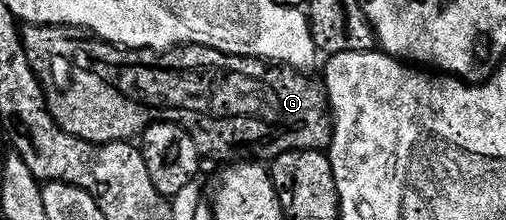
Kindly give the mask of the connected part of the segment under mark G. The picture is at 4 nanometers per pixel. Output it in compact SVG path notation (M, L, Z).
M29 24L21 30L21 43L35 76L40 80L42 88L45 89L45 103L49 105L49 115L54 118L63 132L67 132L84 142L93 142L96 146L106 146L109 142L127 142L136 139L144 134L147 127L153 126L156 122L173 122L177 126L182 126L193 137L197 150L206 159L221 158L228 150L233 150L236 146L246 146L253 153L250 155L261 160L272 160L292 150L325 152L328 151L333 139L333 111L329 109L329 98L325 95L324 85L318 79L316 82L315 79L308 78L310 76L308 73L298 72L291 66L266 62L263 58L240 58L237 54L224 54L215 48L188 44L174 46L172 50L161 53L155 50L126 50L119 46L112 46L110 42L90 40L86 31L75 26L34 26Z

